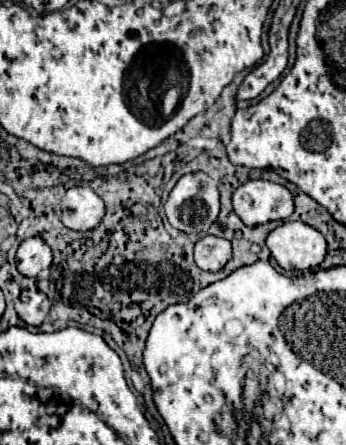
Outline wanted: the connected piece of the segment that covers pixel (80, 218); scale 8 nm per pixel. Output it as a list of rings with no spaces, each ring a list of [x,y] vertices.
[[[72,187],[62,197],[61,222],[72,231],[90,231],[104,217],[104,201],[88,187]]]

